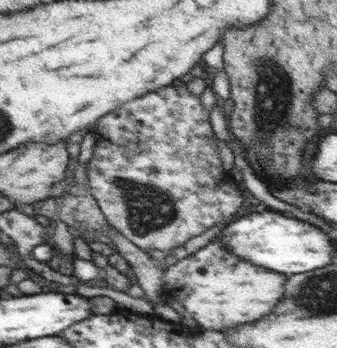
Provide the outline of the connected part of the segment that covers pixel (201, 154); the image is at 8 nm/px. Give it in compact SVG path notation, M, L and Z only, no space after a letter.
M186 84L168 85L120 105L120 108L102 116L93 132L96 142L87 168L92 196L106 222L144 252L159 250L170 253L184 246L190 238L206 232L215 224L232 220L245 200L237 176L222 167L209 112L202 106L201 98L194 95Z

